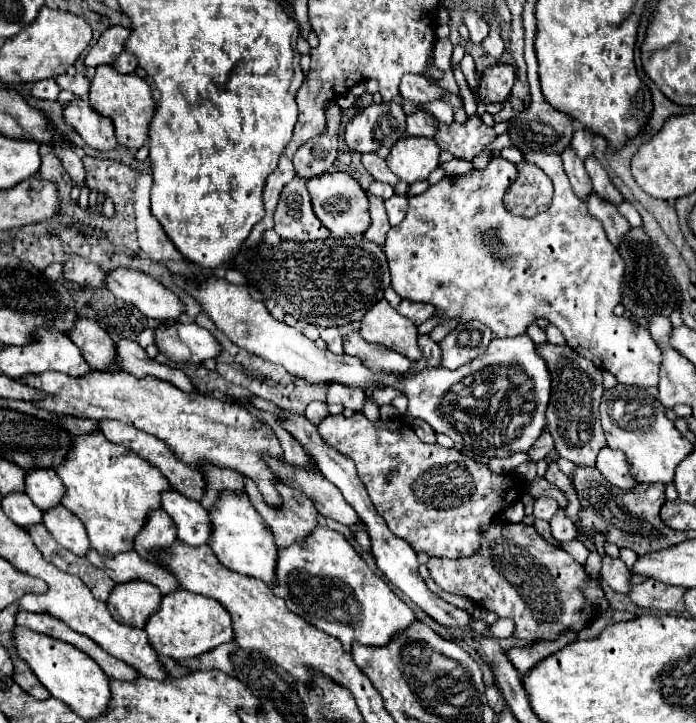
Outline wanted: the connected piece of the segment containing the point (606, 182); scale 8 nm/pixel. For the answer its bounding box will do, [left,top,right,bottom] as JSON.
[586,155,624,205]

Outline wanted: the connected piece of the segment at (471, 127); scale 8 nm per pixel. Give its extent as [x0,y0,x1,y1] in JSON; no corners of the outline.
[434,115,498,161]

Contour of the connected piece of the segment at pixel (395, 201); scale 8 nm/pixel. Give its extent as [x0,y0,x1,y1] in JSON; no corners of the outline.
[384,195,408,227]

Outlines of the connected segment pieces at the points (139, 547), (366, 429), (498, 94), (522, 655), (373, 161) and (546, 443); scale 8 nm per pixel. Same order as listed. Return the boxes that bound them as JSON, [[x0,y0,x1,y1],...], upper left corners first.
[[134,509,176,561],[318,413,524,559],[478,63,516,103],[506,633,576,673],[362,153,398,185],[527,429,554,462]]

